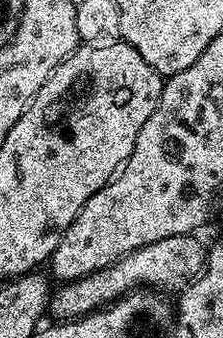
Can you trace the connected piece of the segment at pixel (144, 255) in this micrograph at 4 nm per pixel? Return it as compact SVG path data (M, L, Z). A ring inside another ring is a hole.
M196 235L163 238L151 246L143 246L122 260L116 260L111 266L99 270L90 276L78 280L71 280L60 285L61 288L52 293L49 298L48 315L54 321L77 320L88 312L98 312L100 308L107 308L115 300L126 296L138 288L154 290L180 290L191 283L205 268L206 245L197 241Z

